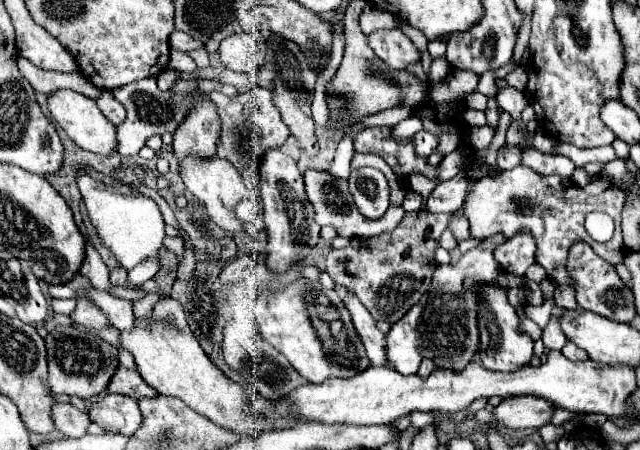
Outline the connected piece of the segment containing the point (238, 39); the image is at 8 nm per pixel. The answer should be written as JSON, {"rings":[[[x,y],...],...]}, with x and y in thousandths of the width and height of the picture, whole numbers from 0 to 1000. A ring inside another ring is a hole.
{"rings":[[[369,71],[344,93],[344,138],[366,160],[397,164],[413,142],[416,84],[406,76]]]}

